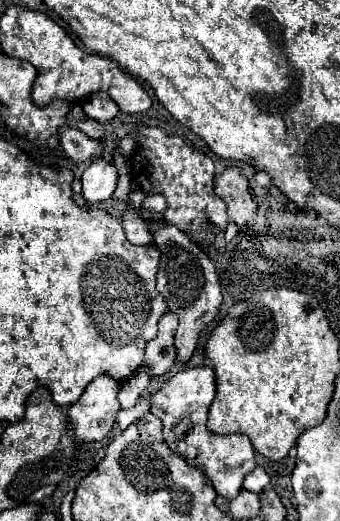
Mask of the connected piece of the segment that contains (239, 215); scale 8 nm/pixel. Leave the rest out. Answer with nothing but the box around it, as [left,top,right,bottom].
[216,166,256,228]

